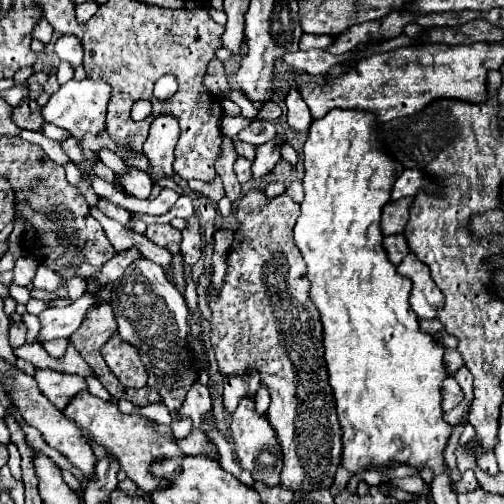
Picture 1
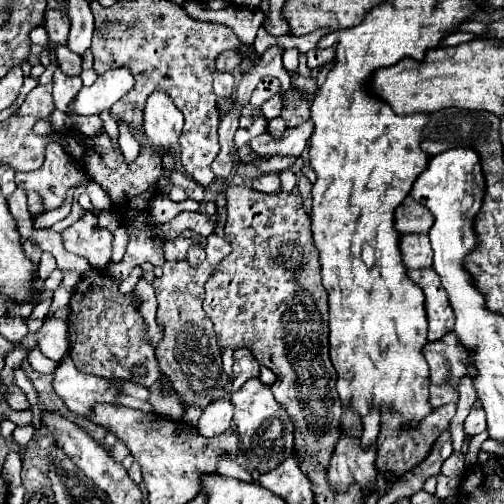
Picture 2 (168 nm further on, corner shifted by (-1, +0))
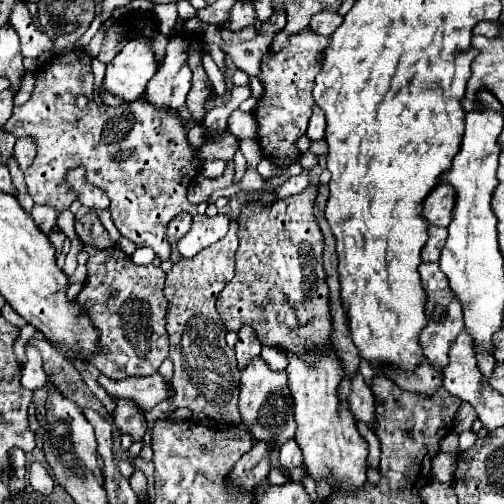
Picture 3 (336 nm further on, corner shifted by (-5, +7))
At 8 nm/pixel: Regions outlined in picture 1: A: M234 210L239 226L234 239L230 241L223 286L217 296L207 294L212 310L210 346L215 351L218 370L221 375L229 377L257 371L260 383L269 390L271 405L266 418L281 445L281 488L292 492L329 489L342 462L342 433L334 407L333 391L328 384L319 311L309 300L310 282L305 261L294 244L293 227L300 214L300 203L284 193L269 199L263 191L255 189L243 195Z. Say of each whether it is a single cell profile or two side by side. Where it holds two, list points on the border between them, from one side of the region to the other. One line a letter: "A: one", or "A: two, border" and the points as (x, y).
A: one

